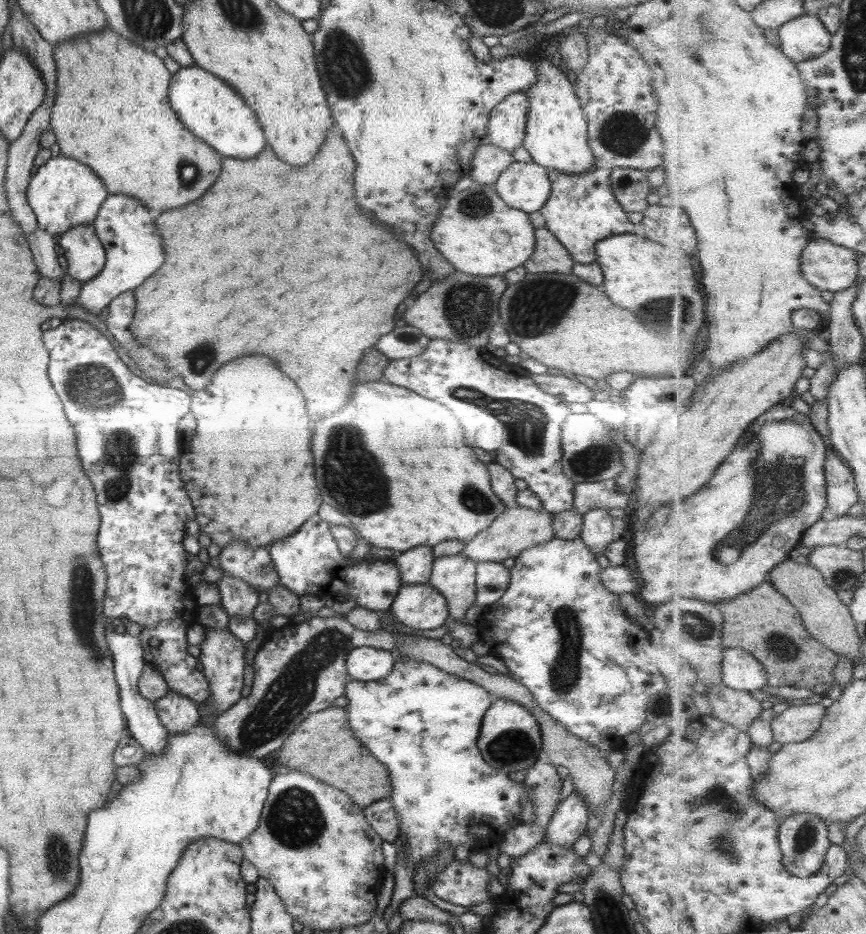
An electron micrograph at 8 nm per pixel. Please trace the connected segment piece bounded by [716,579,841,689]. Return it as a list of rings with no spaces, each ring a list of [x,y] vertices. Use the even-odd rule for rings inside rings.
[[[770,579],[762,582],[758,588],[723,602],[717,602],[724,617],[723,642],[721,646],[732,646],[750,651],[766,668],[769,686],[792,686],[812,689],[817,684],[835,685],[834,672],[840,664],[840,656],[831,651],[829,646],[819,642],[807,631],[799,609],[795,608]]]

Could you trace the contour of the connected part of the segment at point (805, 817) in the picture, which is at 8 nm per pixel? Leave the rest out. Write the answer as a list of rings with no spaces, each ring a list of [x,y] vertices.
[[[792,814],[783,818],[780,826],[780,842],[783,862],[787,871],[798,875],[801,879],[815,877],[824,868],[827,851],[832,845],[828,823],[816,814]]]

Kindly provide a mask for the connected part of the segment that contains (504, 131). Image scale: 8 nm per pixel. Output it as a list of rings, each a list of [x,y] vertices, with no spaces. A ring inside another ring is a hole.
[[[517,91],[502,98],[497,106],[489,111],[486,126],[487,141],[513,154],[515,148],[521,147],[525,138],[525,124],[528,111],[528,98],[524,91]]]

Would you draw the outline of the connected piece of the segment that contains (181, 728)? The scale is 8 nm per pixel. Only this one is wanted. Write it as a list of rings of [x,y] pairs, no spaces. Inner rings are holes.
[[[168,690],[153,703],[157,719],[165,728],[167,735],[187,732],[201,718],[197,712],[196,702],[173,691]]]

